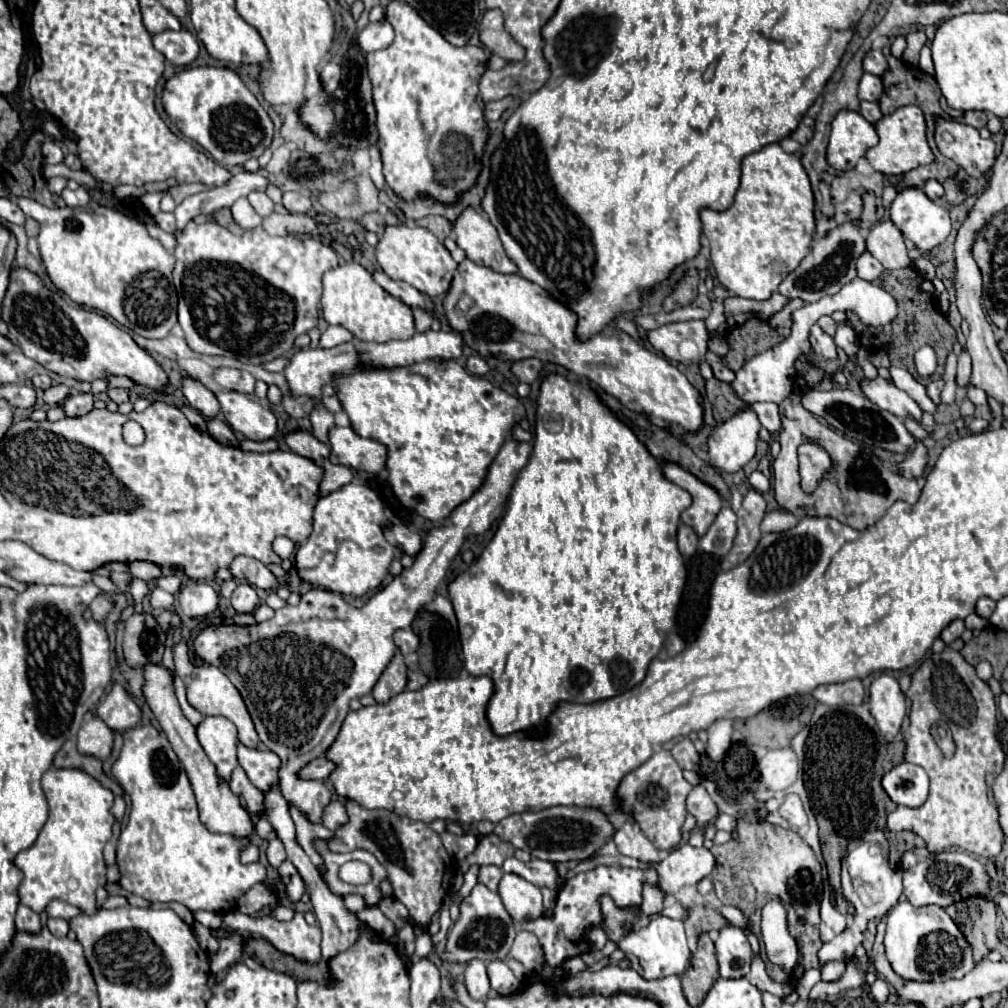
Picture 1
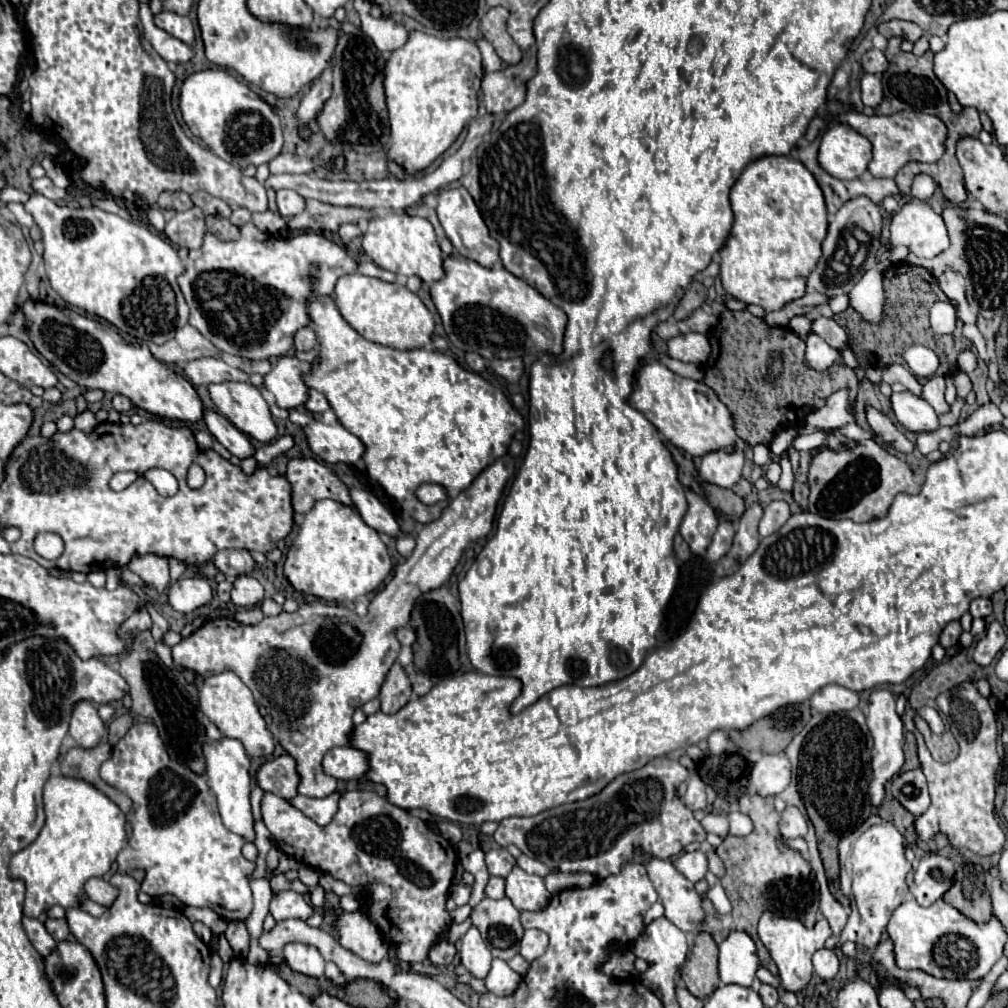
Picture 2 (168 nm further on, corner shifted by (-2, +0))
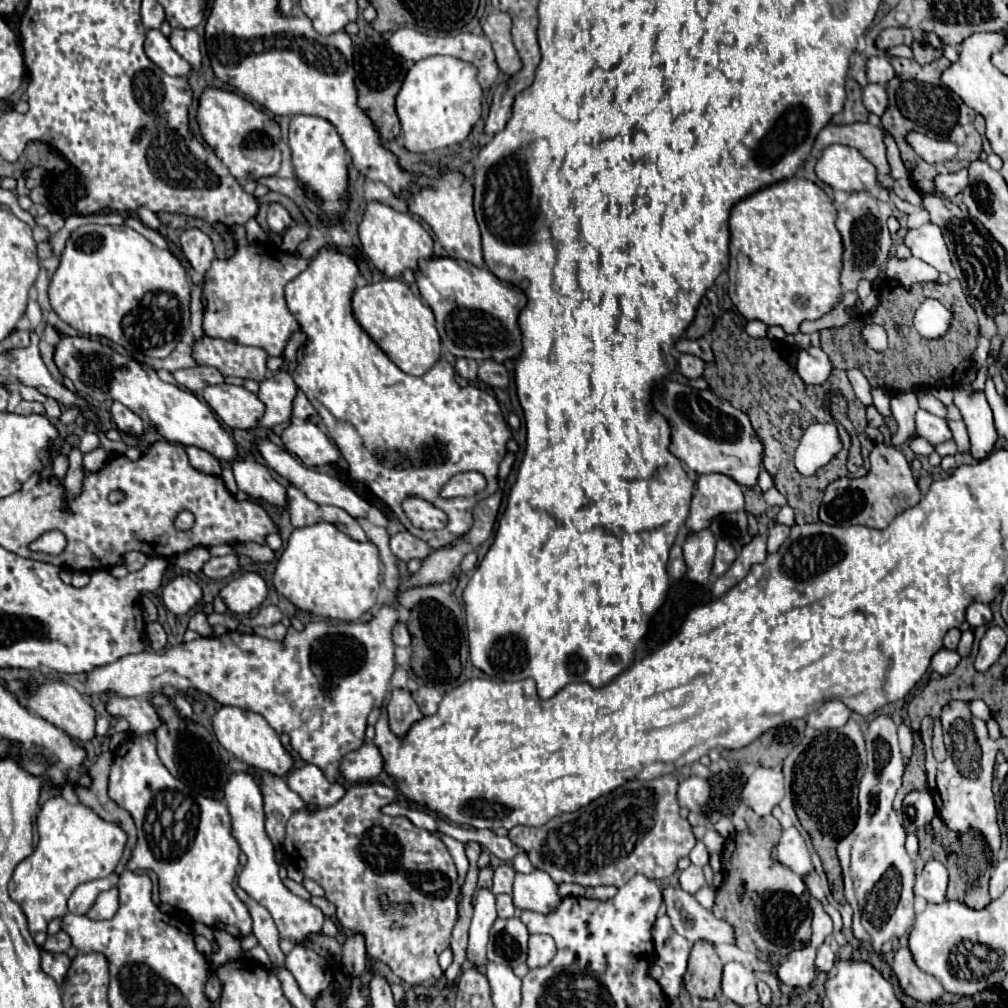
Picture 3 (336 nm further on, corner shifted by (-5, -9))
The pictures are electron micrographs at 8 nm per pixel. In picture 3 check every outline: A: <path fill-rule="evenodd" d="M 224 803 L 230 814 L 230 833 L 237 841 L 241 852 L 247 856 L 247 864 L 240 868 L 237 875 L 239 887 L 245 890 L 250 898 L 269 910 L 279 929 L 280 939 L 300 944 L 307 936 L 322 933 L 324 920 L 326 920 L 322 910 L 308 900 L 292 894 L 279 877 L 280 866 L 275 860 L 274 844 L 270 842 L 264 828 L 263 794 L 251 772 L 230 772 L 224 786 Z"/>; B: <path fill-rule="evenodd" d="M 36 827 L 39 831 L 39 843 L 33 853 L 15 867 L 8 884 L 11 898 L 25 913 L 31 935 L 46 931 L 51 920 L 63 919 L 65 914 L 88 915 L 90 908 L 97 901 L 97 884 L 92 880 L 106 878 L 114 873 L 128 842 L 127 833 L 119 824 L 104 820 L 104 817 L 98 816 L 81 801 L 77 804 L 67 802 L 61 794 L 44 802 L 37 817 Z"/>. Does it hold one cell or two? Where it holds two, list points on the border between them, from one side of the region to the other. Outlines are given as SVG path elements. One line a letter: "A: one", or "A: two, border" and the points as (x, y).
A: one
B: two, border (91, 882), (85, 881), (81, 883), (70, 894), (67, 901), (68, 912)

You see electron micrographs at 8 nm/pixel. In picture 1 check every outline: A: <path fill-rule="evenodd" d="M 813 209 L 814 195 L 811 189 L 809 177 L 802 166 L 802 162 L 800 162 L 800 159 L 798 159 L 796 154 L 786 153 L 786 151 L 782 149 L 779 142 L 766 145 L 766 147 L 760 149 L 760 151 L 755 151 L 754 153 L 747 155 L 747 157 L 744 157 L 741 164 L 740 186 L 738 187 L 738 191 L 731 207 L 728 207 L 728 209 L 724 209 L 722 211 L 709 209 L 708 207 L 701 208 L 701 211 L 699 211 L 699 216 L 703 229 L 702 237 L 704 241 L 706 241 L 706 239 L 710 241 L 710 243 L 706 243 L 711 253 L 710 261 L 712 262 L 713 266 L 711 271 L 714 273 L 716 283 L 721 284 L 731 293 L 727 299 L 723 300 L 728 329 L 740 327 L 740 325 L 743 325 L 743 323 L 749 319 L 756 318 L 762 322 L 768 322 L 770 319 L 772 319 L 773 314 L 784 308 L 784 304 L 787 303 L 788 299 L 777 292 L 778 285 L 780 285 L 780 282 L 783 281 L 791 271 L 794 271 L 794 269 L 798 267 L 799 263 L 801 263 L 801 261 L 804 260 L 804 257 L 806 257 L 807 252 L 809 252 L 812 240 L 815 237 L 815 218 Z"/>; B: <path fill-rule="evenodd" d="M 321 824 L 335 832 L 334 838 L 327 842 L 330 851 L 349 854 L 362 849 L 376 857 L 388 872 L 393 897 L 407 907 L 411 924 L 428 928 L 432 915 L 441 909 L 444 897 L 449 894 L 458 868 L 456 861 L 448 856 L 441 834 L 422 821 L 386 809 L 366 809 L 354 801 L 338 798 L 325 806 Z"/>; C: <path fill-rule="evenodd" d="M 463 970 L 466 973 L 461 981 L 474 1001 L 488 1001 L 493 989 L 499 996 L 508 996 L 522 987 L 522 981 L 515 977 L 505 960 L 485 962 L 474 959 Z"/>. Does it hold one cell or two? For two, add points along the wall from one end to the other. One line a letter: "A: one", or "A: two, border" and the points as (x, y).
A: two, border (776, 292), (773, 292), (766, 299), (752, 299), (738, 294), (731, 294)
B: two, border (344, 801), (348, 820), (335, 832)
C: two, border (485, 962), (489, 985), (492, 989)

